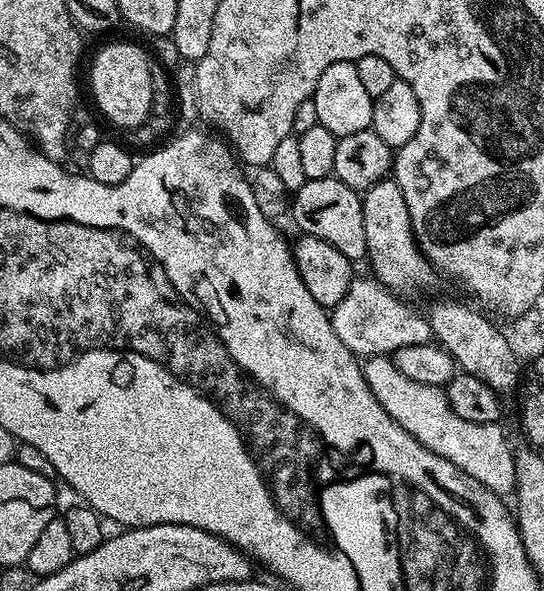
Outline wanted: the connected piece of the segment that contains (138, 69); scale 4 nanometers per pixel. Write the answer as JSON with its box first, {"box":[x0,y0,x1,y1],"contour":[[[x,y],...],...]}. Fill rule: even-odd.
{"box":[92,43,153,129],"contour":[[[108,43],[92,59],[92,95],[96,98],[96,107],[116,127],[127,129],[142,125],[152,114],[152,82],[150,69],[153,60],[136,43]]]}

